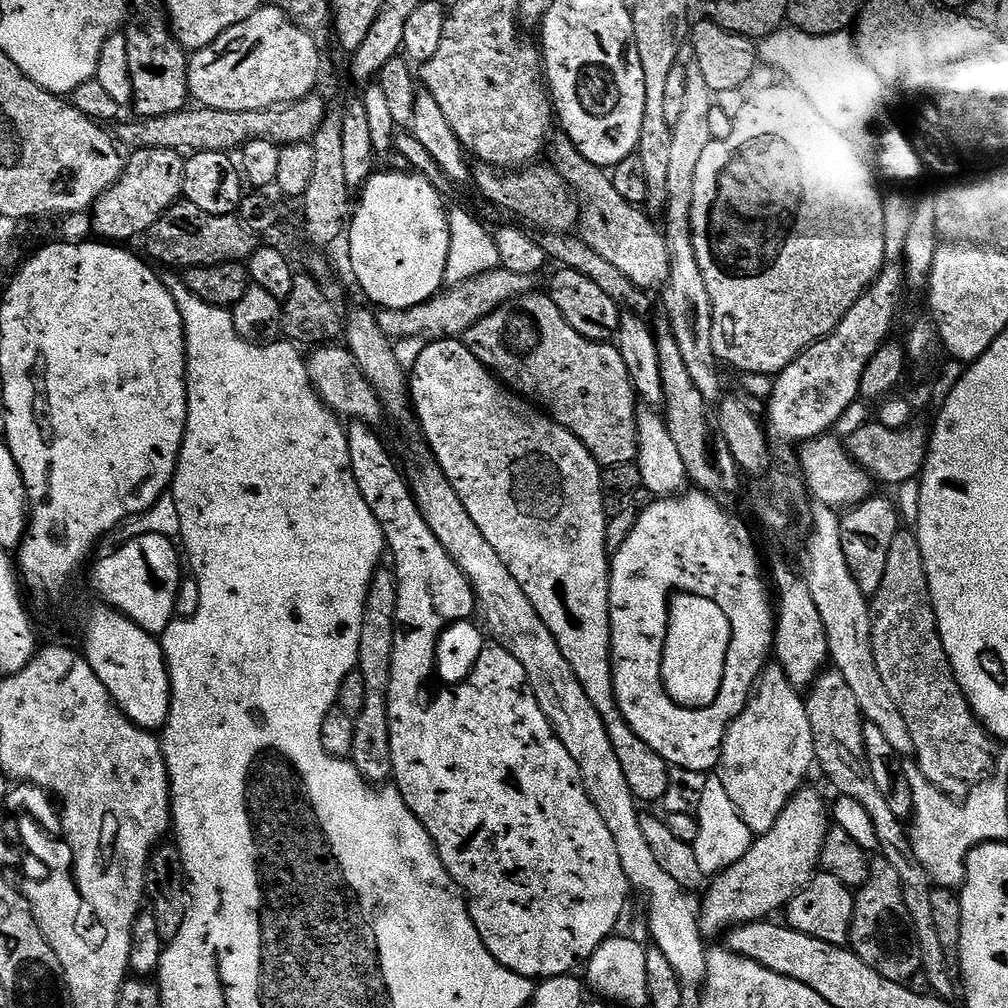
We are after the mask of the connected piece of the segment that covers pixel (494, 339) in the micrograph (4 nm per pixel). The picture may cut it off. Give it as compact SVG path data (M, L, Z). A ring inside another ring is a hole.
M533 290L525 296L516 296L486 314L470 331L464 333L462 339L465 346L470 354L474 354L474 358L478 358L478 362L492 371L497 380L511 391L535 402L563 428L570 430L570 434L574 434L574 438L578 438L582 446L590 450L601 469L633 463L638 450L638 397L626 370L626 362L622 362L622 354L616 349L615 343L582 338L582 334L578 334L578 330L571 328L566 318L562 318L562 310L554 306L551 295L539 296L538 292Z

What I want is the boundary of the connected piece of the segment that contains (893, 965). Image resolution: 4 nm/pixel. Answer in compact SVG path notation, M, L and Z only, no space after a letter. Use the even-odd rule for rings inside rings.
M883 858L871 861L868 880L855 893L856 905L852 919L850 947L866 966L878 970L882 978L895 984L904 984L921 971L920 951L916 945L916 933L908 921L908 911L904 901L904 888L900 885L898 872Z

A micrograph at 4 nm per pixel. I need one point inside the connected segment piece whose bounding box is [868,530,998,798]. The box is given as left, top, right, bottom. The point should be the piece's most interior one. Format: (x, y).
(955, 754)

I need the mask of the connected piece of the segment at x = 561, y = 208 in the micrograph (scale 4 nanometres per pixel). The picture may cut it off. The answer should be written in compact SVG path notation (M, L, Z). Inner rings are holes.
M536 162L519 170L501 170L491 164L480 164L474 172L474 184L492 204L497 204L504 212L541 228L541 233L567 233L577 227L580 208L572 195L571 188L564 183L556 169L544 162Z

